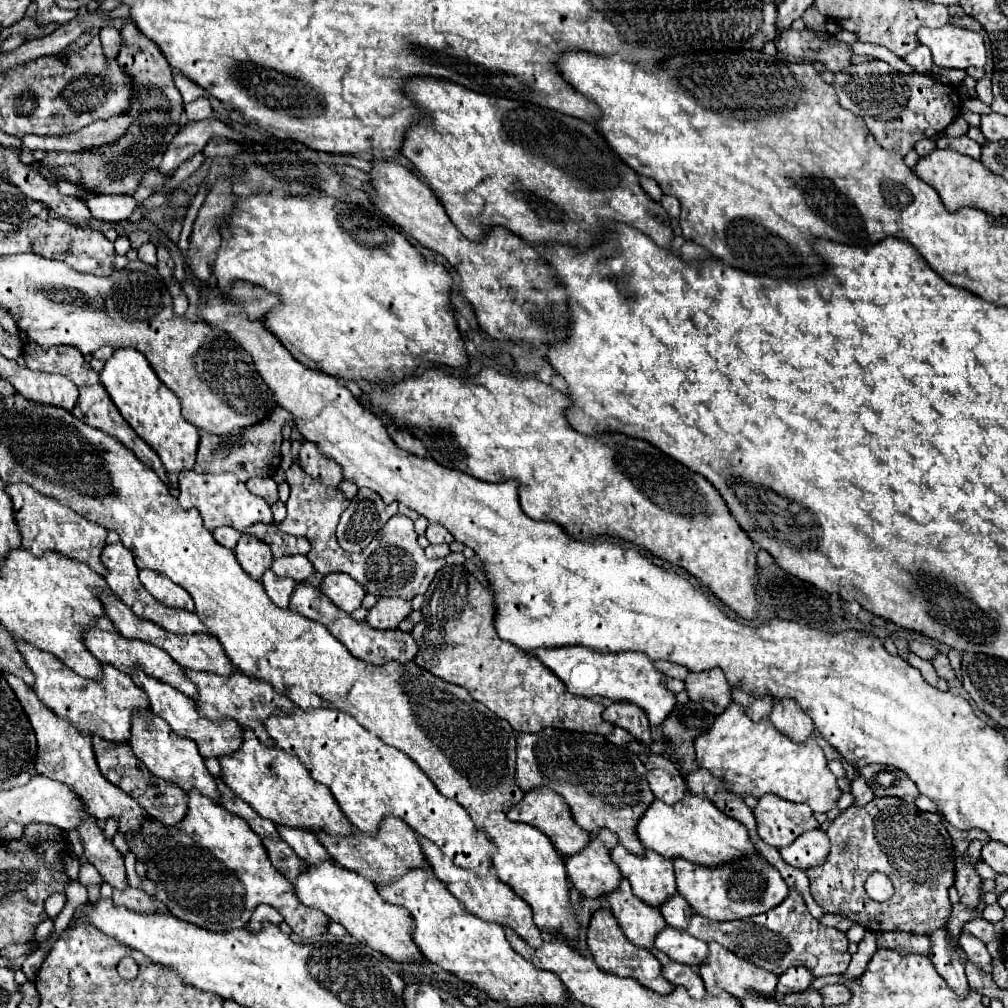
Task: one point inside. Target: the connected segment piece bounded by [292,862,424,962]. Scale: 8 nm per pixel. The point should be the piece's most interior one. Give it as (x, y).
(349, 899)

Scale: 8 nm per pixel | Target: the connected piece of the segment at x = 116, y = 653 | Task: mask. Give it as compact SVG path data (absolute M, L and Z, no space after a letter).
M88 630L84 634L84 642L86 642L86 648L102 662L102 664L110 664L114 668L118 668L120 672L126 672L128 676L132 676L132 670L134 668L140 668L146 676L150 678L156 678L156 680L164 680L164 684L172 684L176 690L180 690L182 694L190 696L190 698L198 698L198 690L196 690L196 684L186 676L184 668L170 658L168 652L152 646L152 644L144 644L140 640L128 640L116 632L104 632L104 630Z

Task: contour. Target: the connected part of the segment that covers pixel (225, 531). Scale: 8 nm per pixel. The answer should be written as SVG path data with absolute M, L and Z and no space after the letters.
M216 528L212 534L214 534L216 542L222 544L222 546L226 546L226 548L234 548L234 546L238 544L240 536L242 536L242 534L240 534L238 530L234 530L234 528Z

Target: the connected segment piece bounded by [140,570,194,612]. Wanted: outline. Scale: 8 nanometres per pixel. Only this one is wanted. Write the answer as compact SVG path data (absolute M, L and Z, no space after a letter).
M140 570L140 582L146 586L146 590L160 604L170 606L170 608L180 608L180 610L194 612L194 602L190 598L190 594L182 586L178 586L170 578L166 578L164 574L150 572L150 570Z

